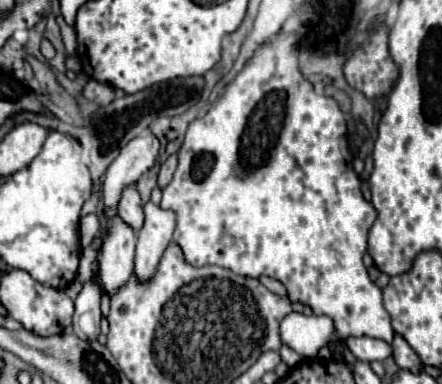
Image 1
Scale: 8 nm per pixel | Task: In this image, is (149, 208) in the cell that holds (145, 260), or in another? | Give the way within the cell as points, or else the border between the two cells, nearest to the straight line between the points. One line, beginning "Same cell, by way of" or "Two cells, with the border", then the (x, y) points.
Same cell, by way of (145, 241)

